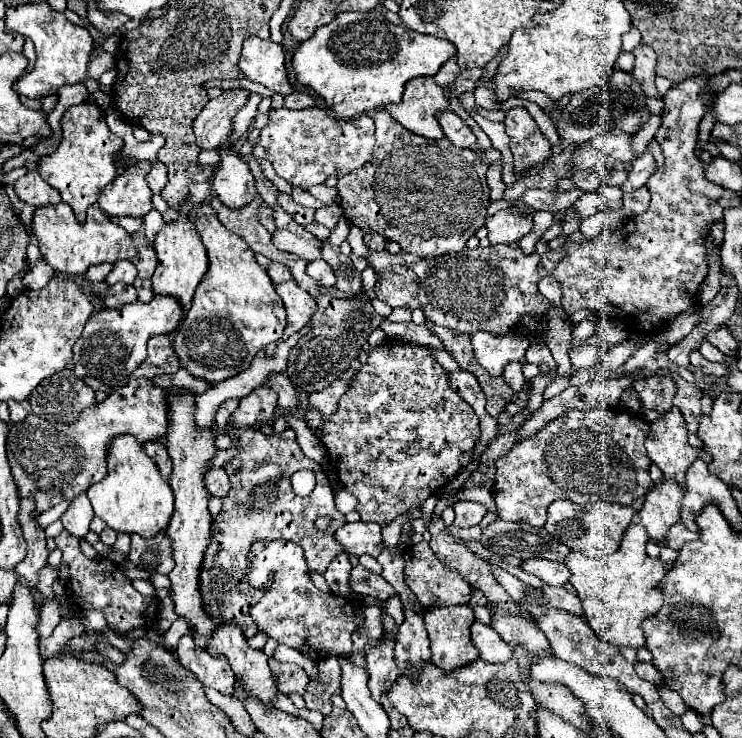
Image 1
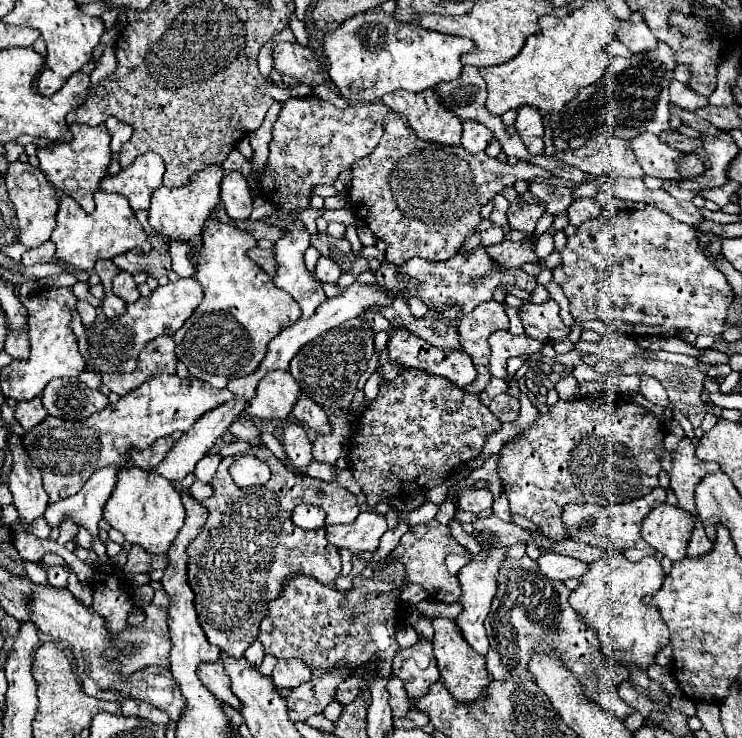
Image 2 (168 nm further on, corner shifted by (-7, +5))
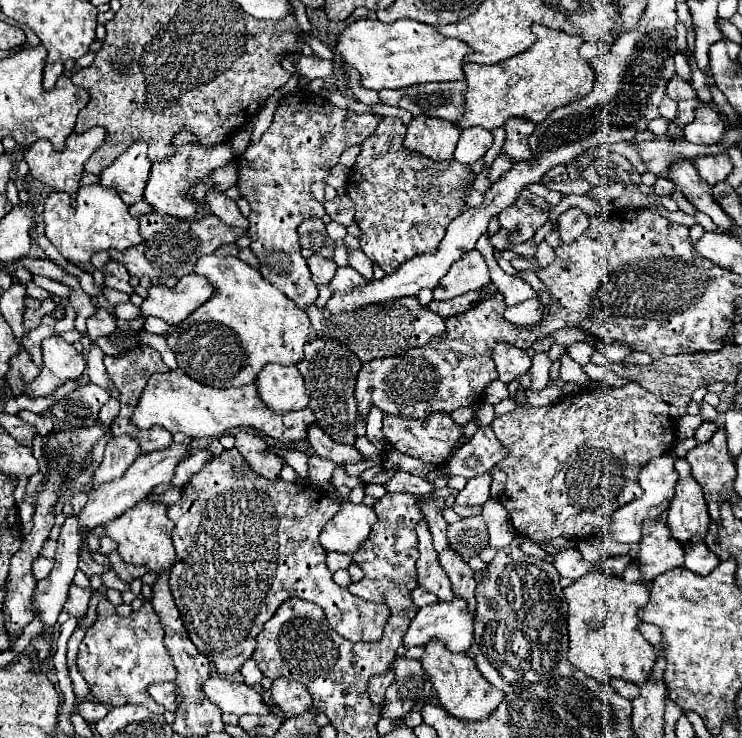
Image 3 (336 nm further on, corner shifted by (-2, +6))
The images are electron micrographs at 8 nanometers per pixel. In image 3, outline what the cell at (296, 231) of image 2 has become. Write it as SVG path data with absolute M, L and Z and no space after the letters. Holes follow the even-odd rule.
M295 91L279 101L273 123L263 137L237 157L237 187L241 197L245 197L251 205L249 237L251 251L261 261L259 271L299 309L307 309L317 301L317 287L311 281L307 261L299 253L301 247L297 237L297 227L305 221L305 217L325 215L323 205L311 197L311 185L325 181L331 167L337 165L339 155L371 137L381 119L383 117L373 111L359 115L335 107L311 91Z

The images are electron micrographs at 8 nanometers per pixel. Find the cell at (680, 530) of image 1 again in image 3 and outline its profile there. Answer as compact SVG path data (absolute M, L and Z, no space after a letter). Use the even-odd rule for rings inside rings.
M691 537L691 541L685 545L685 567L697 575L709 575L717 563L717 555L709 553L705 541L701 537Z

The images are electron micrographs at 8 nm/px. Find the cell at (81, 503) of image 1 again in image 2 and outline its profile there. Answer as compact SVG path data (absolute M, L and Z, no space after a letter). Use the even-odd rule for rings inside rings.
M124 462L122 466L112 464L112 466L104 466L104 468L96 470L78 494L64 498L56 504L50 504L44 512L44 520L52 528L56 528L68 516L74 524L86 528L92 534L92 538L96 538L104 504L108 502L114 486L118 482L120 470L124 470L126 466L128 466L128 462Z

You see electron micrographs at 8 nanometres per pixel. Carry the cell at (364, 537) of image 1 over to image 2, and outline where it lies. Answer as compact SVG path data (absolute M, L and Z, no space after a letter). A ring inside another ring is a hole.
M360 512L356 522L348 526L328 526L326 540L336 548L348 548L352 554L374 552L380 544L380 536L388 530L386 518L378 512Z

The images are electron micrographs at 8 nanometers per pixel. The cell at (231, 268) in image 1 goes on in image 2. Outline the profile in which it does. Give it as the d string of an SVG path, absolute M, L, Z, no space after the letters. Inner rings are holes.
M208 220L204 224L202 250L198 250L196 254L196 280L204 288L204 300L184 322L184 326L174 334L174 344L178 360L190 370L190 374L212 384L214 388L226 388L230 380L252 374L264 360L268 342L300 318L298 302L288 292L276 288L272 278L256 262L250 262L250 258L246 258L246 250L254 246L256 240L250 238L250 234L244 234L240 228L222 224L218 220Z

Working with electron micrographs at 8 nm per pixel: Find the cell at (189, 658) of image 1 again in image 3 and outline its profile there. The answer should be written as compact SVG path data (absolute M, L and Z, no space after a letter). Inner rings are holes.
M211 675L209 681L205 681L203 693L223 713L235 713L239 717L247 715L247 713L255 713L255 715L269 713L263 697L257 691L253 691L245 683L227 681L219 675Z

